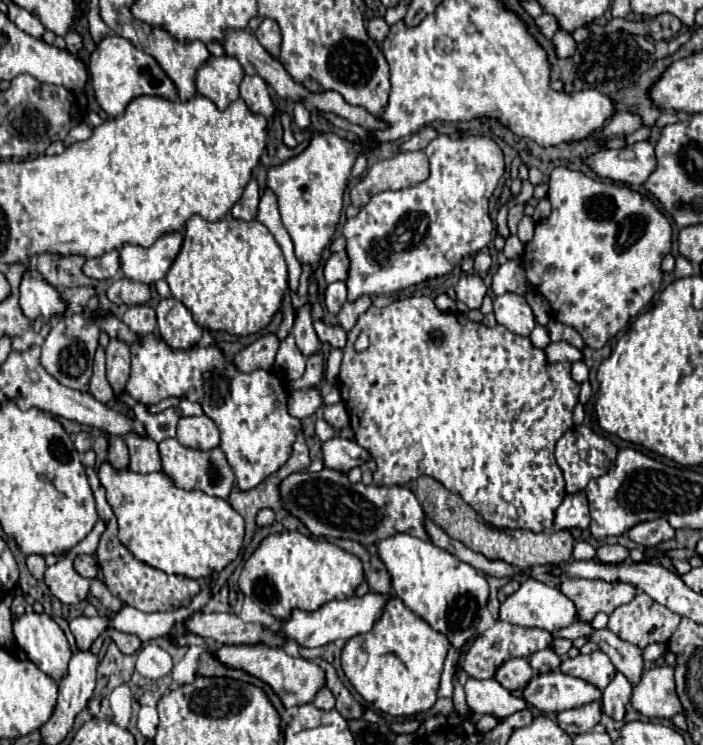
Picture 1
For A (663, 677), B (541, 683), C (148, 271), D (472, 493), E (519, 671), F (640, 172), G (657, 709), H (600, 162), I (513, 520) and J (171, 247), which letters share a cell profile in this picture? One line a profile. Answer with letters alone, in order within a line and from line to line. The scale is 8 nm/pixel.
A G
B
C J
D I
E
F H

